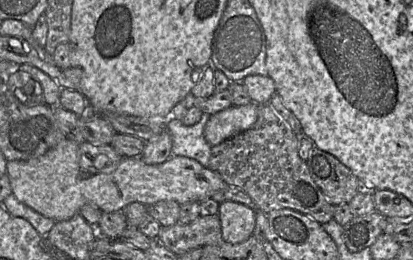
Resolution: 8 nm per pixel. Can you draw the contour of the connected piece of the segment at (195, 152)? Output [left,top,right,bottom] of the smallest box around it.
[166,114,212,168]

